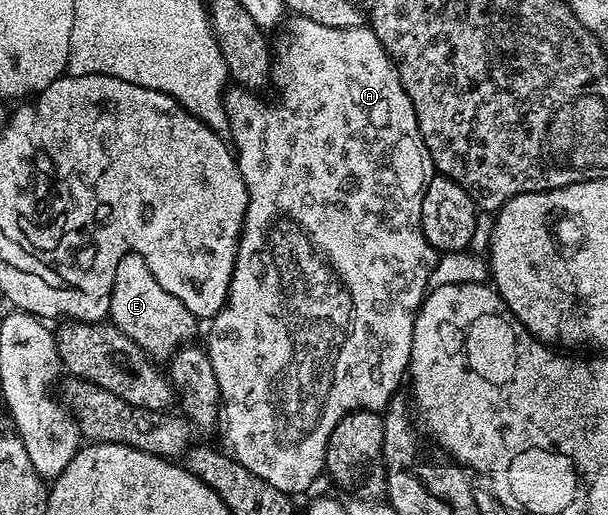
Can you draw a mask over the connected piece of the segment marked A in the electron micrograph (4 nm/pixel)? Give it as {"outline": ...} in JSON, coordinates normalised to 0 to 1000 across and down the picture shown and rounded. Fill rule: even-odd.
{"outline":[[[482,31],[479,39],[472,43],[472,49],[475,47],[474,66],[456,87],[452,82],[447,107],[451,132],[444,144],[444,157],[449,167],[454,163],[454,181],[461,186],[454,196],[454,204],[446,204],[444,198],[433,196],[421,183],[426,179],[416,177],[408,169],[382,169],[385,173],[377,171],[368,183],[368,206],[372,208],[372,223],[375,225],[378,274],[385,283],[388,320],[395,328],[398,348],[405,355],[408,400],[405,402],[405,417],[401,419],[401,439],[395,450],[395,470],[391,472],[391,487],[388,489],[385,534],[378,542],[375,579],[365,596],[365,604],[359,604],[355,614],[347,617],[345,631],[349,631],[349,641],[342,647],[339,683],[345,697],[345,713],[352,713],[352,728],[359,736],[359,759],[362,761],[362,777],[365,781],[365,827],[368,825],[368,841],[375,847],[375,864],[382,870],[375,870],[380,885],[398,907],[405,907],[406,915],[414,917],[424,930],[436,932],[446,946],[456,948],[457,953],[475,961],[488,961],[487,957],[503,955],[525,930],[526,918],[530,926],[530,920],[535,917],[533,893],[536,891],[536,876],[539,874],[539,854],[549,837],[549,829],[556,829],[556,821],[567,806],[589,798],[590,794],[605,794],[610,802],[625,802],[637,794],[645,773],[660,761],[658,746],[663,740],[666,746],[668,726],[673,722],[678,707],[681,619],[684,617],[686,604],[691,600],[691,592],[697,586],[701,571],[706,567],[706,546],[709,542],[711,522],[715,520],[720,505],[720,487],[704,470],[691,439],[697,365],[709,355],[714,342],[711,303],[694,270],[694,254],[688,254],[688,231],[681,223],[681,200],[674,200],[674,184],[668,184],[668,177],[661,169],[651,128],[645,124],[645,109],[633,99],[628,83],[622,76],[622,68],[615,68],[615,60],[604,47],[595,47],[589,52],[535,52],[533,47],[516,45],[516,37],[503,37],[502,33]]]}

